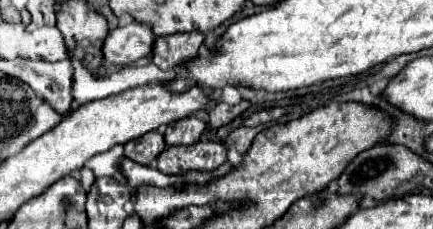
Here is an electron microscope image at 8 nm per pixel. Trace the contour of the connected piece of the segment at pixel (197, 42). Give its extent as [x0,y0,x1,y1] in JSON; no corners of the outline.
[152,33,204,71]

